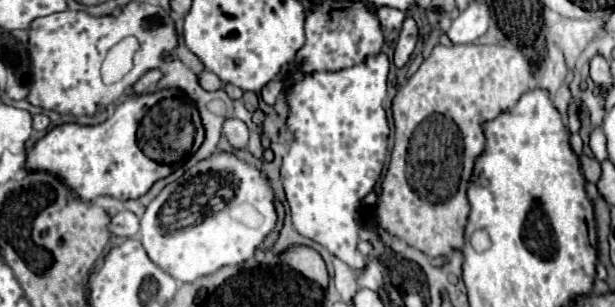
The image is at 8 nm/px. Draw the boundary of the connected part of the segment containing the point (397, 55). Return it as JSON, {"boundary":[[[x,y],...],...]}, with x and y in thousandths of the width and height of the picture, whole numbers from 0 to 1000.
{"boundary":[[[660,59],[657,85],[650,98],[647,137],[644,137],[644,169],[641,169],[641,208],[644,208],[644,221],[654,221],[663,202],[663,189],[667,189],[673,150],[676,150],[676,130],[680,130],[676,72],[670,59]]]}

